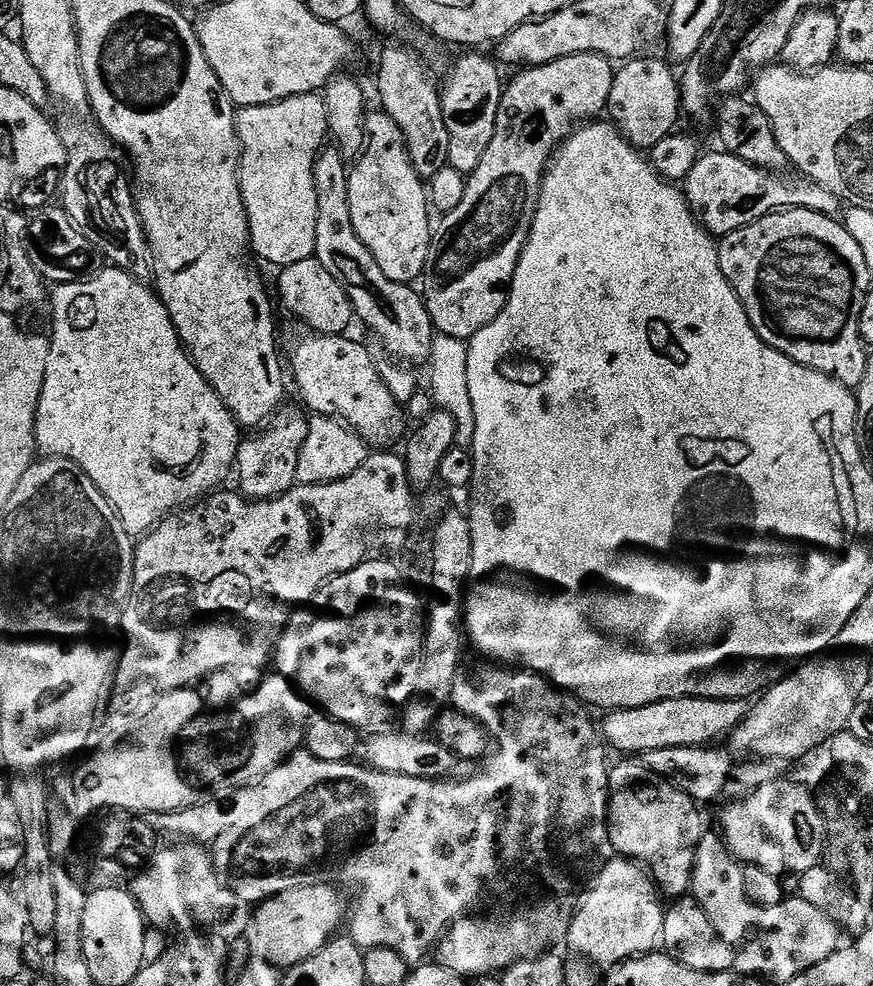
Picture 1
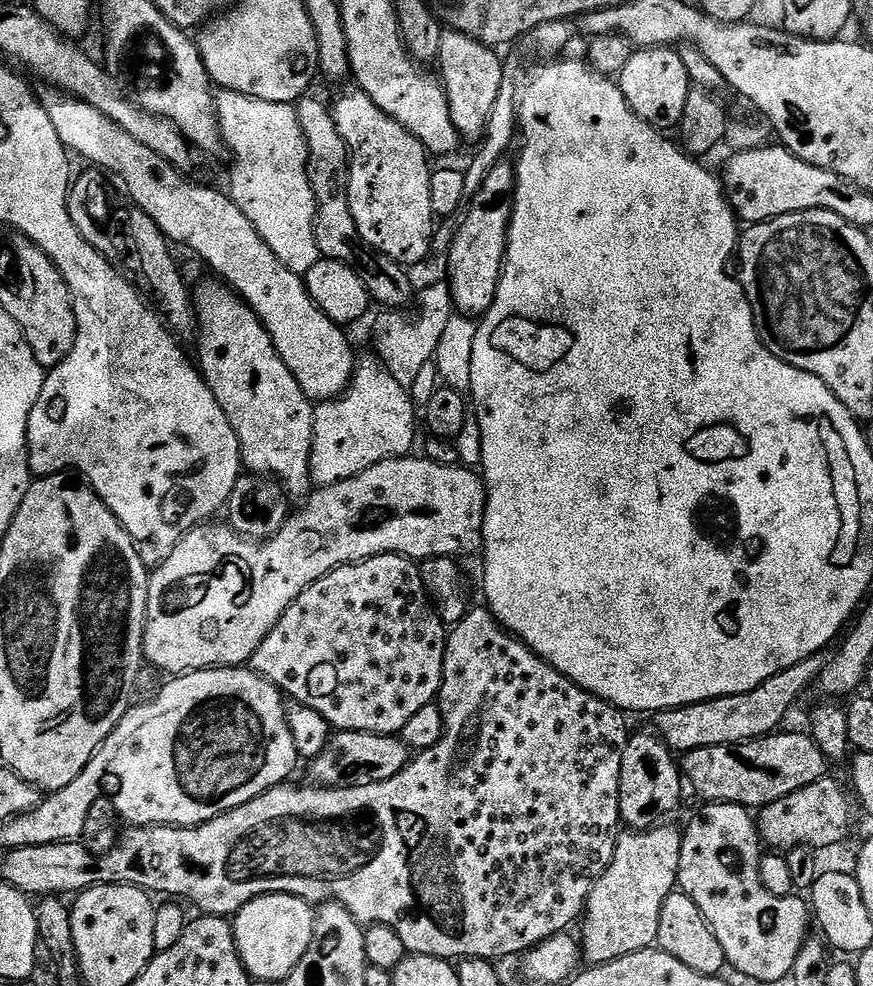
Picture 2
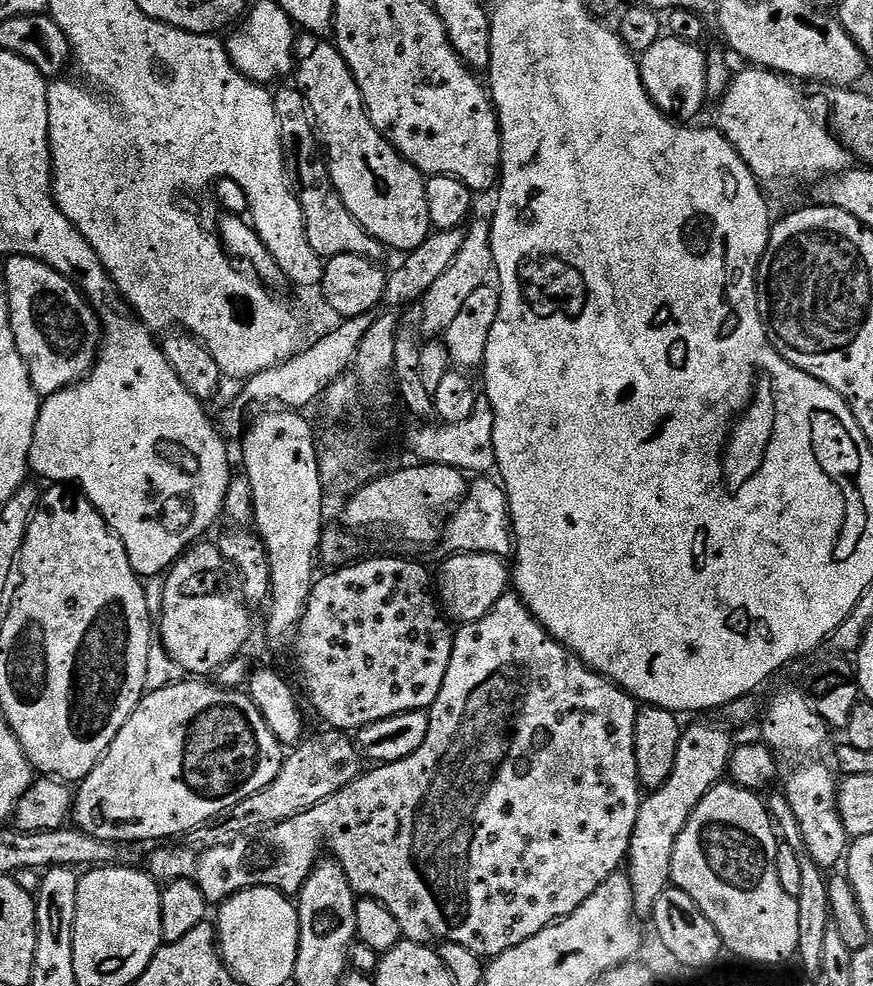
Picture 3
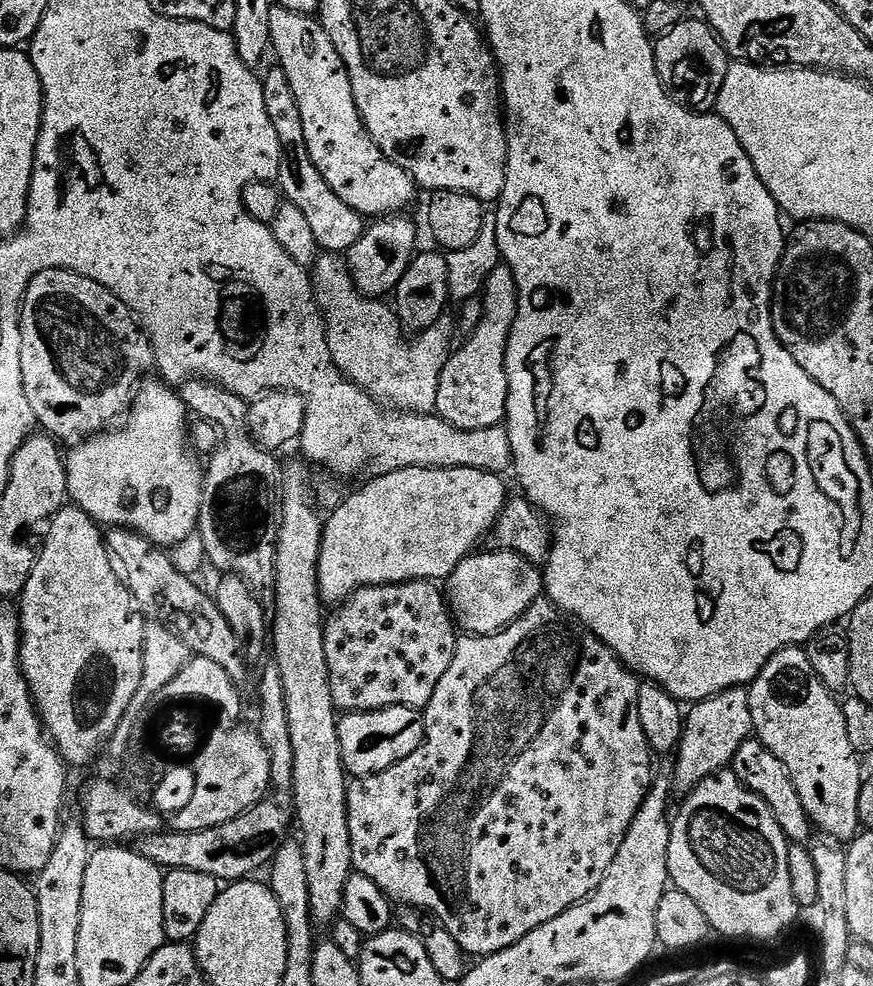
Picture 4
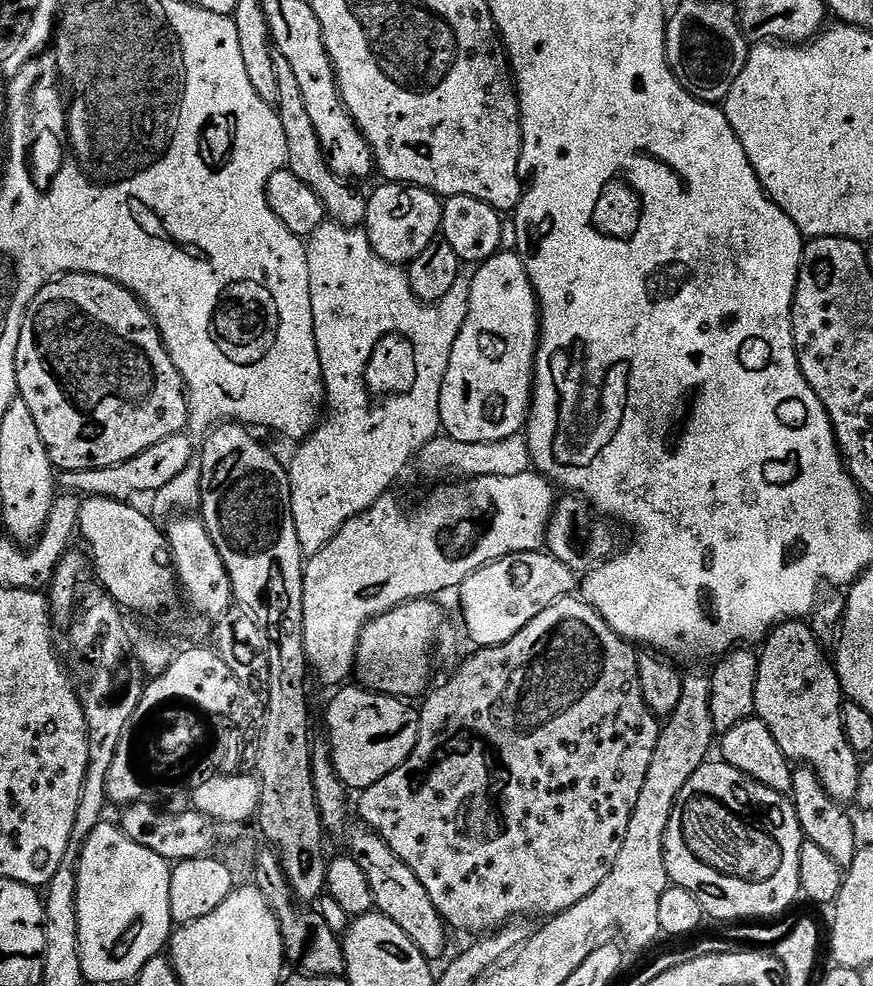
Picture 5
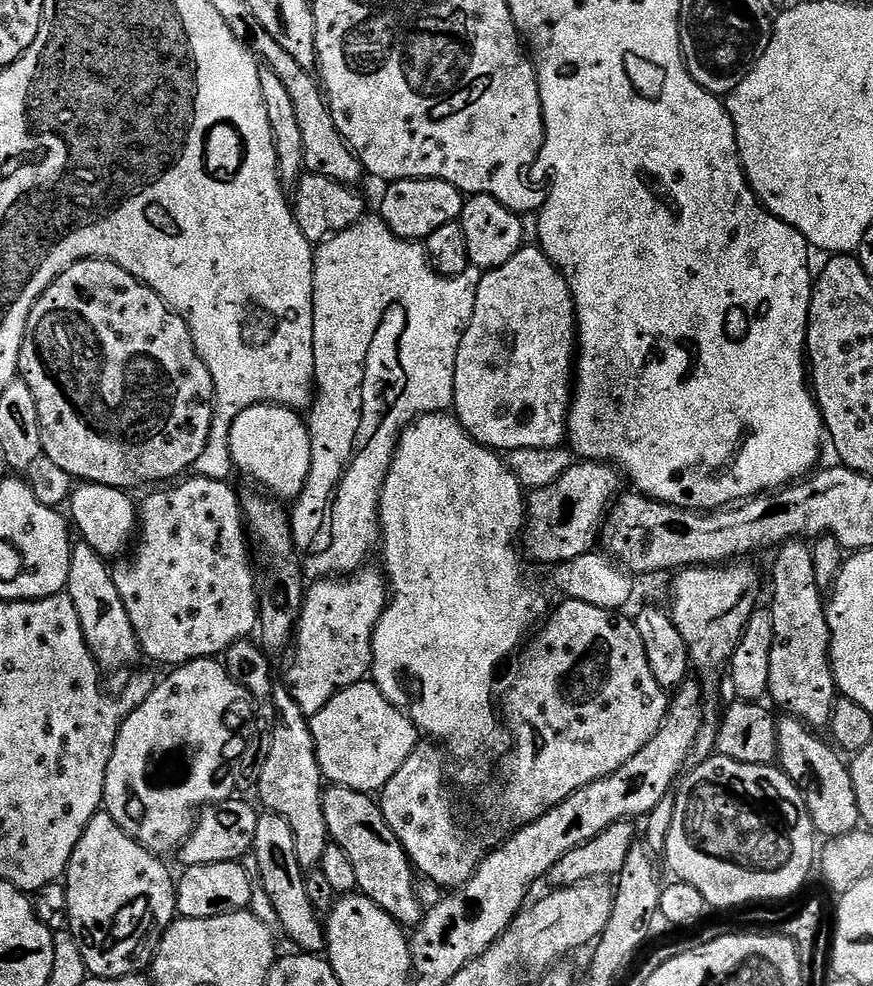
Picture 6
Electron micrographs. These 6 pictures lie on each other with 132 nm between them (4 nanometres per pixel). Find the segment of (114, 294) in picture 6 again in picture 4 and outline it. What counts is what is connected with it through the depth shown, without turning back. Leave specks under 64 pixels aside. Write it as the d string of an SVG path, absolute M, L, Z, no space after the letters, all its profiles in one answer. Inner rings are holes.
M47 268L28 283L20 310L20 333L22 386L30 401L30 410L36 424L60 442L79 442L111 429L119 421L116 419L120 415L121 419L131 409L142 381L156 363L152 341L126 302L115 296L110 288L98 286L98 282L71 268Z

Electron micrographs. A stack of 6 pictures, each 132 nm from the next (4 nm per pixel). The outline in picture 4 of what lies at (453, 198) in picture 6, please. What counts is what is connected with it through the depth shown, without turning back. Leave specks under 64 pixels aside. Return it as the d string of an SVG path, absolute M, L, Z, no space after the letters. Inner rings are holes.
M393 214L369 223L362 238L346 254L348 268L352 271L354 282L364 296L384 298L395 293L402 274L406 274L408 261L417 255L416 224L408 214Z

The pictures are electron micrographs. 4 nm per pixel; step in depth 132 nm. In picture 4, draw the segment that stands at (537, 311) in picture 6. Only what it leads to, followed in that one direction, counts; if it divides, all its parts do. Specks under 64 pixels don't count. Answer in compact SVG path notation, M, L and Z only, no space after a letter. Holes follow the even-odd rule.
M499 266L490 274L482 291L484 313L468 341L449 356L438 382L435 415L462 430L486 430L504 424L508 401L506 350L518 310L518 286L511 268Z

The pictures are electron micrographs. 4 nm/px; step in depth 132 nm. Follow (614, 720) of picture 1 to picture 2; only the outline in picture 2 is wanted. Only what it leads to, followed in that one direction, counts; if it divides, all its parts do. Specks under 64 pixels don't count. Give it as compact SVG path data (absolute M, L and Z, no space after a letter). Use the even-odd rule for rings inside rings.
M823 655L811 656L790 666L790 670L782 670L778 674L774 674L774 678L762 682L762 686L758 686L746 694L703 700L681 708L667 708L665 712L655 713L655 731L676 754L698 750L702 746L737 744L743 740L773 735L783 725L780 723L787 718L788 711L796 704L796 699L811 684L815 685L819 681L825 663Z

